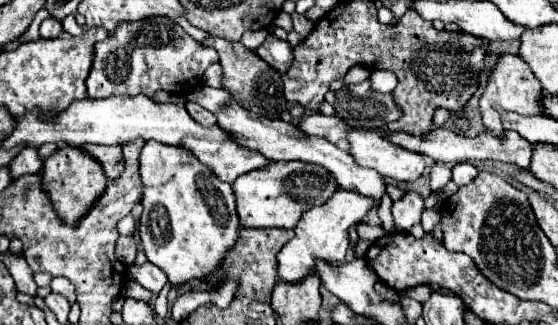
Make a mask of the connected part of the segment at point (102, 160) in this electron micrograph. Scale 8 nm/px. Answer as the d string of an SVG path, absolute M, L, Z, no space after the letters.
M85 144L81 146L81 150L85 150L85 154L93 156L101 166L103 166L103 172L109 180L121 176L123 172L123 154L121 154L121 148L117 146L95 146L95 144Z

